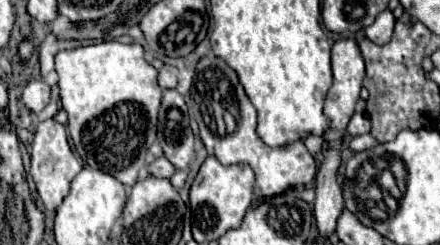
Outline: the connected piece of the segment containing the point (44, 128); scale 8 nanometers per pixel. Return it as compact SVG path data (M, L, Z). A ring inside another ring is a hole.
M53 118L39 122L37 132L35 132L35 140L33 140L33 148L31 148L31 176L37 184L37 192L39 192L47 210L59 208L63 198L69 194L71 180L79 174L81 168L83 168L81 162L77 160L77 156L69 148L65 128L59 122L55 122Z

